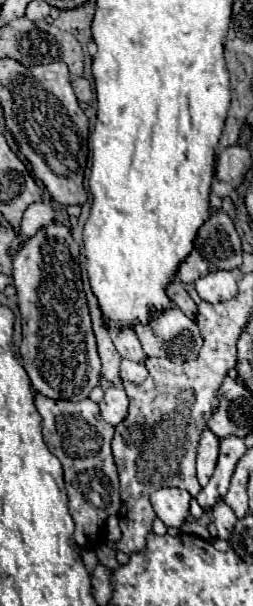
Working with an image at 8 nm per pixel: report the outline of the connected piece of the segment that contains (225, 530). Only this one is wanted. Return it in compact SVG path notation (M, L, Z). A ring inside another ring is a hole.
M223 500L217 504L217 508L213 508L213 522L217 526L219 538L225 540L225 542L229 542L231 532L233 532L235 522L237 522L237 516L235 516L235 512Z

